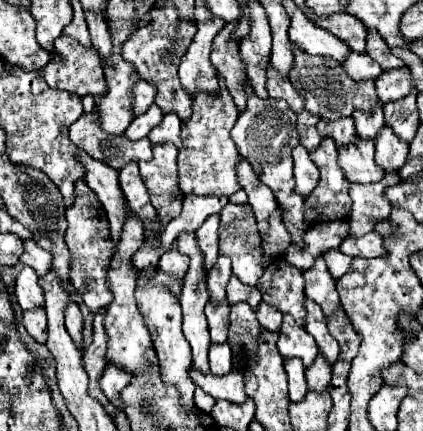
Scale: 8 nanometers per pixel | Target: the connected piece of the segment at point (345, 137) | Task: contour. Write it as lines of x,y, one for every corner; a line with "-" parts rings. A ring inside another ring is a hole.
341,118
335,122
319,120
317,132
321,134
321,138
331,138
337,146
353,144
353,140
357,140
357,130
355,130
355,124
351,118

